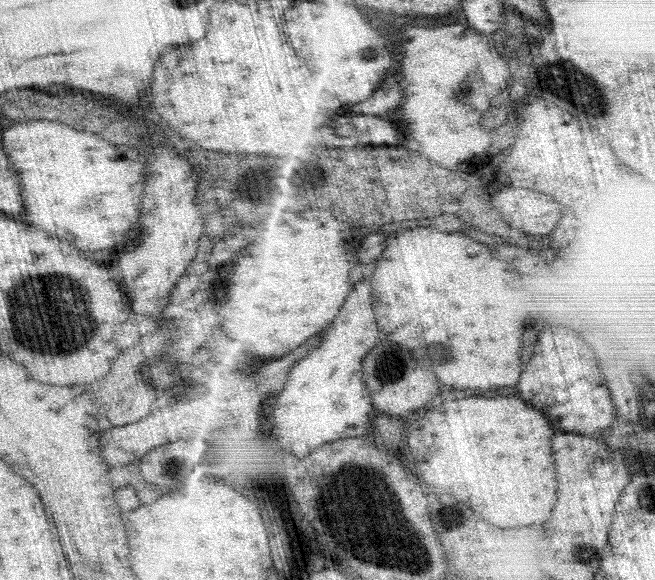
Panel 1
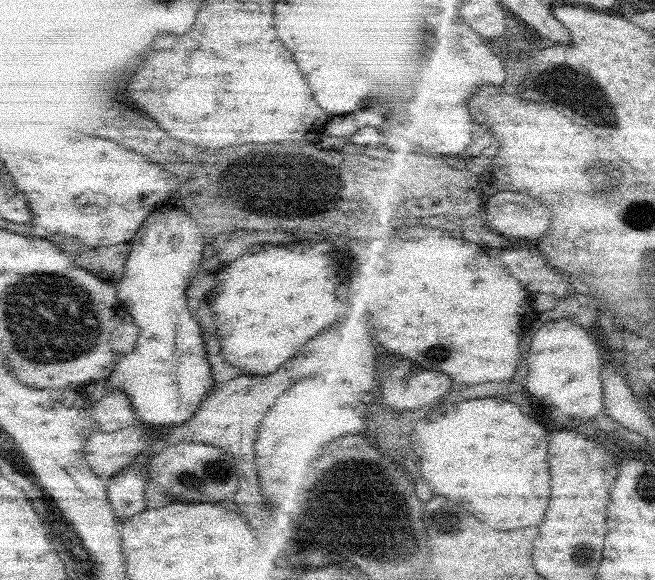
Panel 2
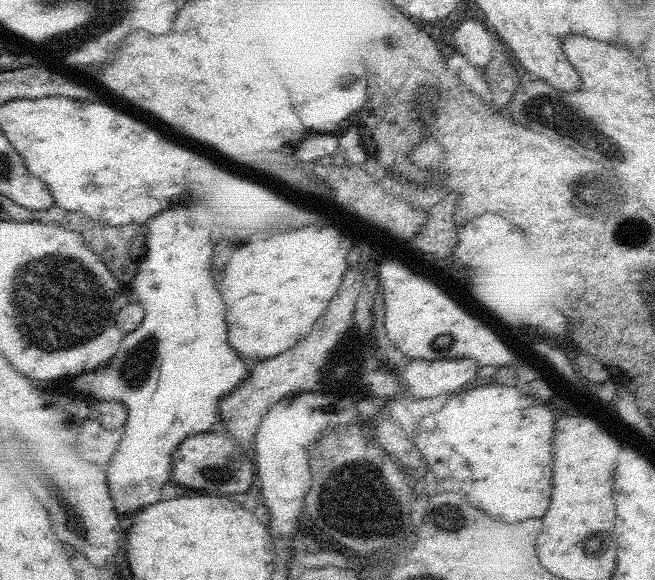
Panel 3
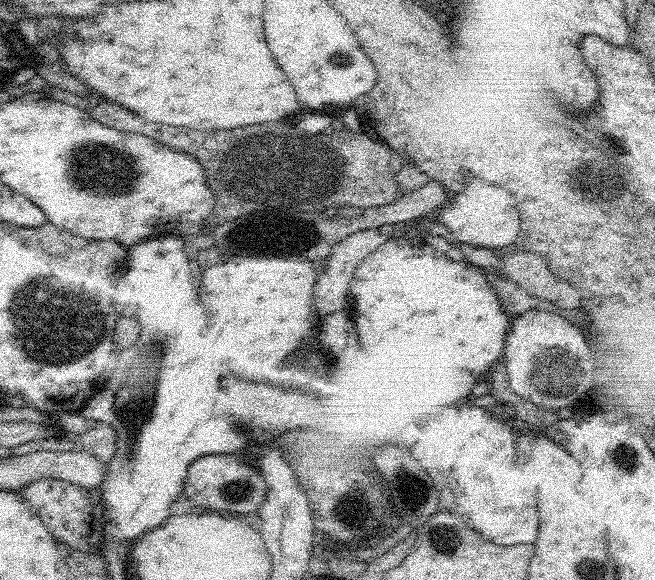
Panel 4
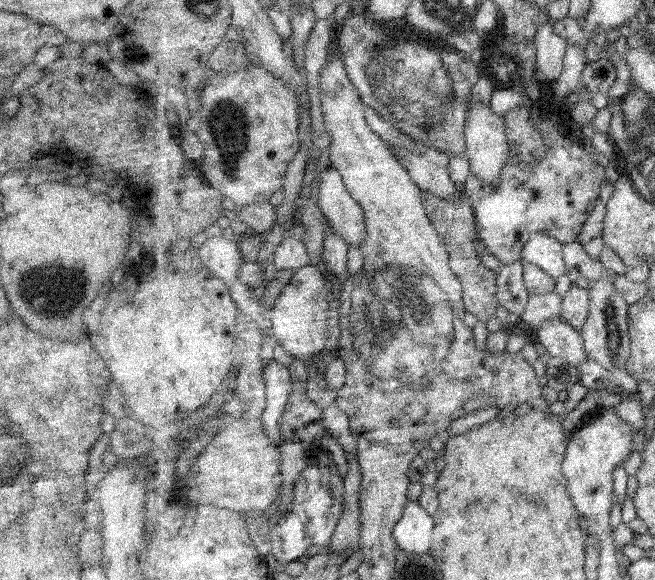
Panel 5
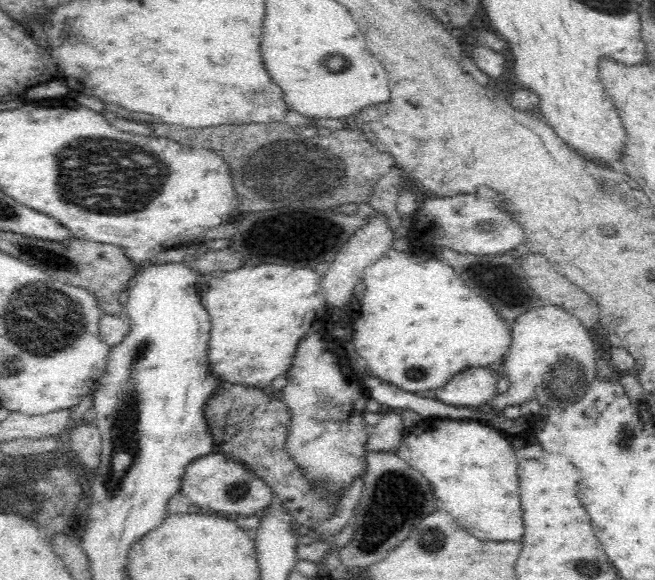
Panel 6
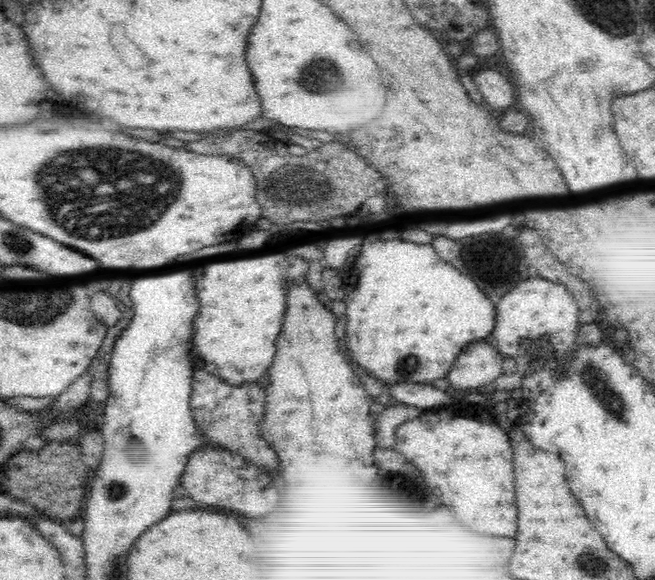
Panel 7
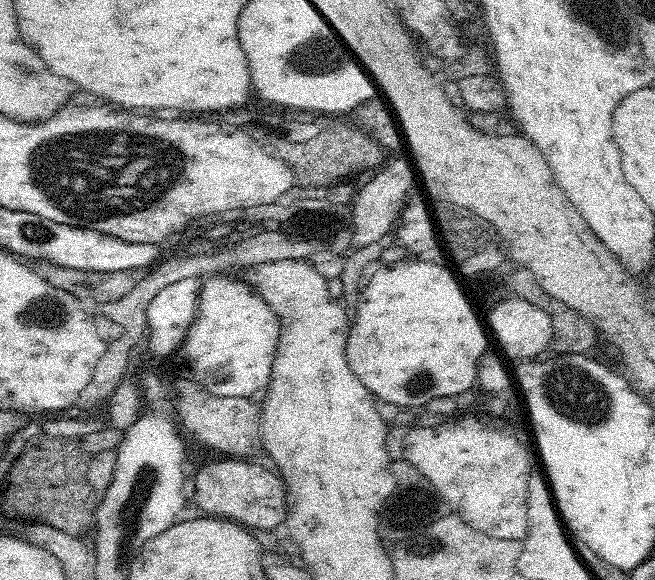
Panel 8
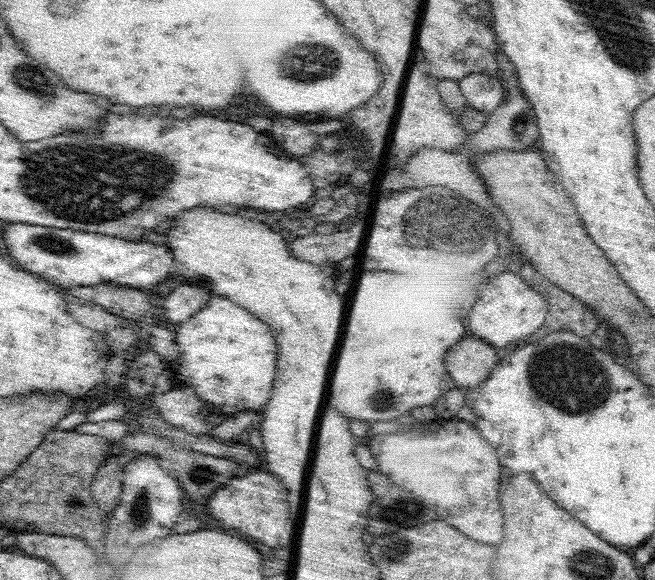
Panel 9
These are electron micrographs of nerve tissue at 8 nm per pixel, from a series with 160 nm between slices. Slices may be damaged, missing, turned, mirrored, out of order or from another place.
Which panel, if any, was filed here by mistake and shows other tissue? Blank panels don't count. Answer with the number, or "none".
5

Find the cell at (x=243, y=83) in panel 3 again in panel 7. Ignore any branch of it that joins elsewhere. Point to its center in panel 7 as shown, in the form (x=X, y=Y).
(x=190, y=28)

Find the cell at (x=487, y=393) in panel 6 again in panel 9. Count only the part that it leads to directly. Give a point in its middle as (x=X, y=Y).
(x=470, y=363)

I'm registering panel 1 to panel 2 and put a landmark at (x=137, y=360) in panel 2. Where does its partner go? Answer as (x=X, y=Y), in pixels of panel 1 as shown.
(x=137, y=359)

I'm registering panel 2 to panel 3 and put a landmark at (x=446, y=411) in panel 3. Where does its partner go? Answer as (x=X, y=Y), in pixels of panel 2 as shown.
(x=438, y=420)

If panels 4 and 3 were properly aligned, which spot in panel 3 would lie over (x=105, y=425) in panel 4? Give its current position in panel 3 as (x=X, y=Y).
(x=103, y=411)

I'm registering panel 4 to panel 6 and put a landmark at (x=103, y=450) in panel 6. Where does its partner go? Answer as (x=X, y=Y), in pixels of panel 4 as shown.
(x=111, y=454)

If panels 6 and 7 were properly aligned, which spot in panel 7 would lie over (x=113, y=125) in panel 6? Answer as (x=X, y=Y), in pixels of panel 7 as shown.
(x=115, y=139)

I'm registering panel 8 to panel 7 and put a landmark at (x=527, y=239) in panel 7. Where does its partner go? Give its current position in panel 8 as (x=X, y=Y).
(x=516, y=270)

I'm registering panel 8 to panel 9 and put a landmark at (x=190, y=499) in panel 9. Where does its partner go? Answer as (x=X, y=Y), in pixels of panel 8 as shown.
(x=188, y=493)

